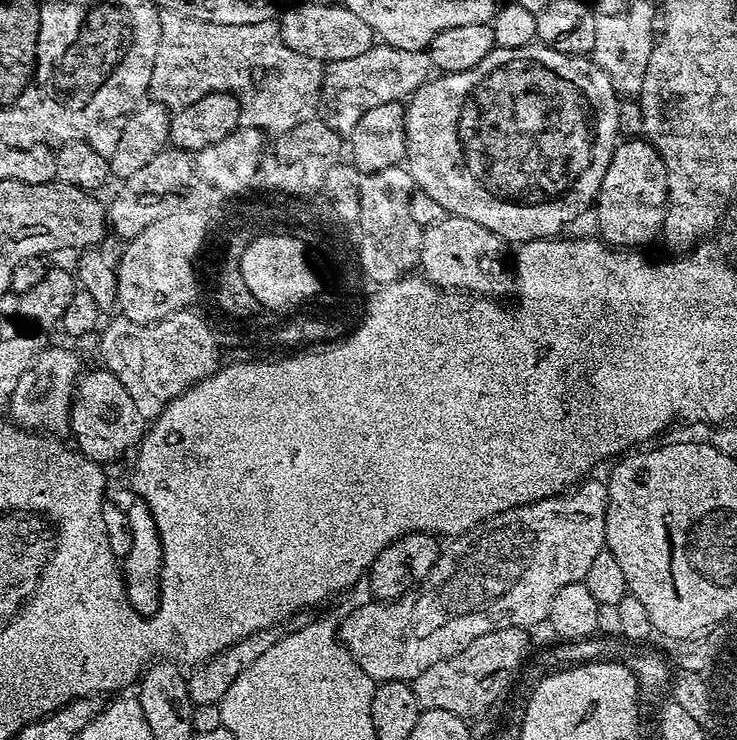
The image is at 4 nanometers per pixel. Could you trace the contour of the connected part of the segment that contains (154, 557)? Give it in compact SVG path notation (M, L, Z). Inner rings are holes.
M131 487L111 491L110 502L122 512L126 512L126 522L130 528L130 546L126 558L122 560L122 575L124 588L127 590L127 600L134 610L143 616L152 616L160 608L163 575L163 537L157 529L153 515L141 496Z

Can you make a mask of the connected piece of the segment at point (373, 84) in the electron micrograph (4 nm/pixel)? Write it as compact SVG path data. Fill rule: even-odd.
M383 42L373 43L366 54L358 54L354 58L346 58L343 62L327 61L324 64L324 77L322 78L322 90L320 91L319 119L330 126L342 138L351 136L354 126L358 126L362 114L371 110L373 106L382 106L386 102L404 102L418 91L422 85L433 75L432 59L426 50L398 50L394 46Z

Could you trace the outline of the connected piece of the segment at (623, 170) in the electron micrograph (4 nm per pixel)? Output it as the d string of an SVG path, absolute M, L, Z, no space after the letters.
M647 139L624 140L616 145L594 201L599 239L614 248L639 249L661 235L666 210L666 166Z

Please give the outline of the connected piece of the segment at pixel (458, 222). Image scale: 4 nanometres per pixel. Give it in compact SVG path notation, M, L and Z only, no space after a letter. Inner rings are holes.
M448 214L442 222L424 229L418 268L423 279L435 284L437 288L463 290L473 294L492 294L496 284L504 284L507 280L509 283L510 280L509 265L507 268L499 260L503 248L506 248L503 238L486 230L486 226L470 222L470 218Z

